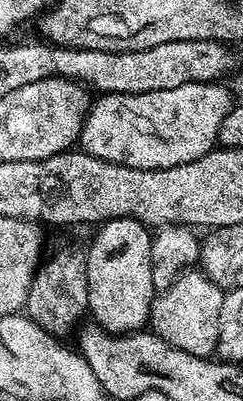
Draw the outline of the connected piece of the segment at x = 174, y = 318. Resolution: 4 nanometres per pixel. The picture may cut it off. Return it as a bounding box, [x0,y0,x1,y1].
[149,267,224,358]

